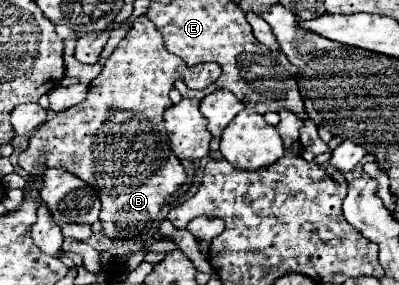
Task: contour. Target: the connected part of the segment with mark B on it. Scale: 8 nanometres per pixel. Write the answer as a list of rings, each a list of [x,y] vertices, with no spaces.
[[[148,16],[136,18],[134,28],[106,60],[104,70],[90,82],[86,102],[68,108],[64,112],[58,112],[48,122],[44,122],[30,138],[28,148],[20,152],[18,156],[20,168],[30,176],[38,176],[40,174],[38,164],[44,158],[46,168],[64,168],[72,172],[74,176],[94,186],[94,190],[98,190],[98,196],[102,200],[100,222],[104,228],[102,230],[104,236],[134,238],[142,234],[142,222],[146,224],[156,220],[160,208],[164,206],[164,200],[172,196],[186,182],[184,166],[168,148],[170,142],[162,122],[164,110],[172,106],[168,92],[174,86],[174,82],[184,76],[186,68],[188,66],[182,62],[182,58],[166,50],[162,42],[162,34],[148,20]]]

